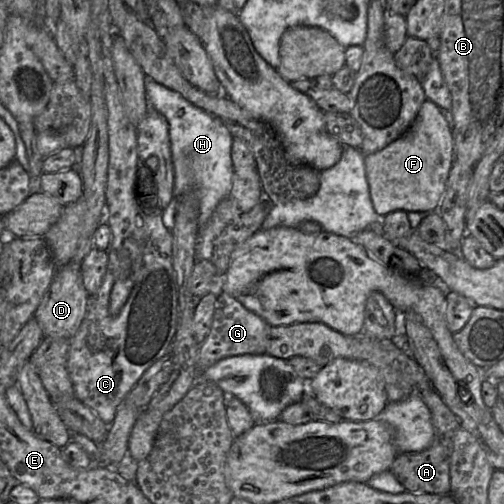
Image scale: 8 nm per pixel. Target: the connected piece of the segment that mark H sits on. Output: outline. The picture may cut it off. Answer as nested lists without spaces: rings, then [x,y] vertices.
[[[146,75],[144,87],[149,108],[160,113],[168,123],[174,173],[174,201],[187,193],[193,193],[197,197],[200,230],[208,222],[217,205],[229,196],[234,177],[231,159],[233,138],[218,119],[194,106],[178,92]]]

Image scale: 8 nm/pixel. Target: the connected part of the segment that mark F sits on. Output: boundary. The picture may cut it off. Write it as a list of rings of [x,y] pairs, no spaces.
[[[426,99],[414,122],[398,139],[384,149],[365,156],[365,171],[370,197],[379,217],[403,210],[431,212],[438,210],[453,164],[452,129],[441,109]]]

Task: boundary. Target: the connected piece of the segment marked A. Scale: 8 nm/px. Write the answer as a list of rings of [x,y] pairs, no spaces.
[[[430,385],[418,391],[430,410],[434,426],[434,439],[431,446],[420,452],[401,452],[391,465],[391,472],[405,487],[414,493],[449,494],[450,492],[450,458],[453,451],[453,437],[461,422],[450,410],[440,395]]]

